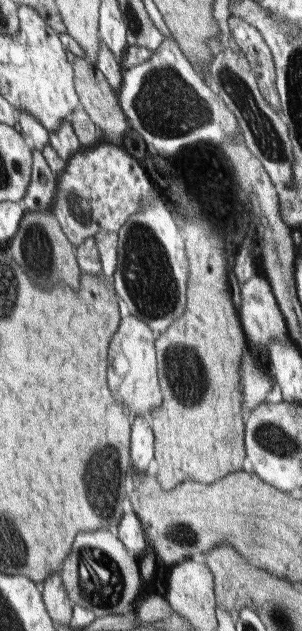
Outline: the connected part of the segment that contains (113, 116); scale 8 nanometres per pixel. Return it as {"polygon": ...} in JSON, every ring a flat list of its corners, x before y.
{"polygon":[[67,50,67,60,72,64,74,70,74,85,79,97,80,107,90,116,90,119,96,124,100,134,104,135,104,139,108,141,108,144,123,147,123,137,130,131,130,126,124,110,120,107,117,95,110,87,105,75,99,72,97,67,89,63,84,57,74,55,70,50]]}

